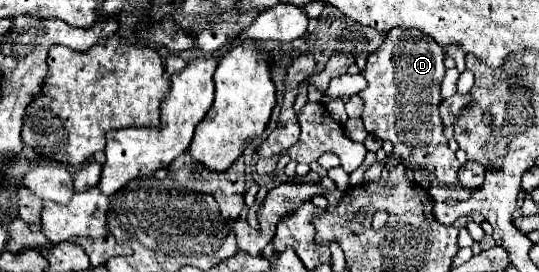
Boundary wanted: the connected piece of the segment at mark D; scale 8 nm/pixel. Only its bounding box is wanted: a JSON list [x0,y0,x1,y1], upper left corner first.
[359,28,461,186]

